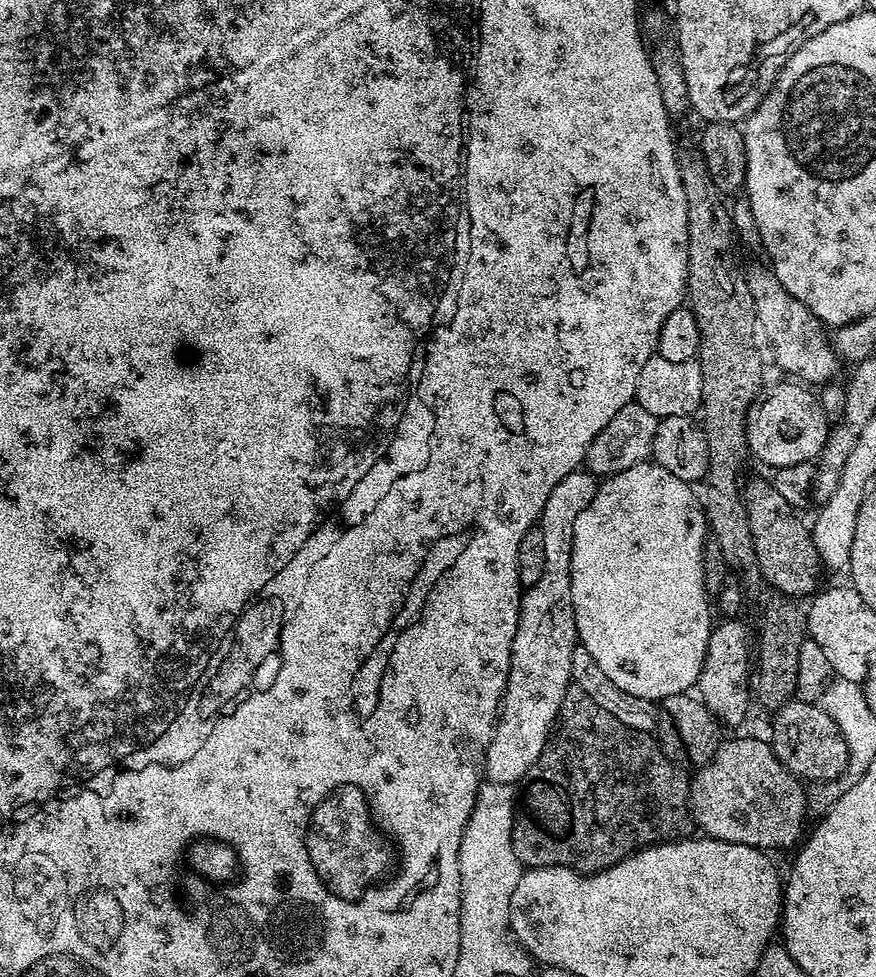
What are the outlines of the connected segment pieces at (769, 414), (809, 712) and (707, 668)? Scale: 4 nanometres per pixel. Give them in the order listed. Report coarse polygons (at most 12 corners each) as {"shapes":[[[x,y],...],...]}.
{"shapes":[[[803,383],[767,389],[748,451],[772,470],[815,461],[830,417]],[[819,703],[775,709],[770,743],[801,781],[848,770],[838,722]],[[713,627],[698,696],[721,725],[748,716],[748,628]]]}

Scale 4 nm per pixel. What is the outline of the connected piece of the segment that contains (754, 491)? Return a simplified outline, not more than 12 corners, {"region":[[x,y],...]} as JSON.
{"region":[[771,479],[743,485],[763,583],[811,597],[822,565]]}

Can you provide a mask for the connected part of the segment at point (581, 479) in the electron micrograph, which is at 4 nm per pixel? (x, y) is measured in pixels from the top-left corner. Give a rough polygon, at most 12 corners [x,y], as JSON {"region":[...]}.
{"region":[[566,474],[538,521],[546,570],[523,589],[512,688],[553,716],[578,647],[574,518],[597,477]]}

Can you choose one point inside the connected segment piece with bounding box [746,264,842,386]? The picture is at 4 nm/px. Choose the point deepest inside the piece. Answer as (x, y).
(799, 345)

